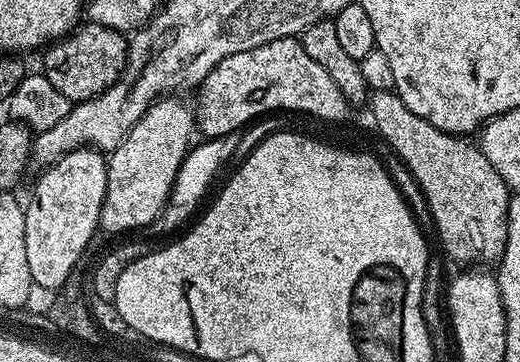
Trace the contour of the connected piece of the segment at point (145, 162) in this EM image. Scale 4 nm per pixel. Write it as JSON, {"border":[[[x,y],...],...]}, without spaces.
{"border":[[[181,96],[158,98],[141,117],[139,124],[131,128],[123,144],[108,155],[107,192],[101,209],[102,231],[121,234],[124,230],[137,230],[140,226],[149,228],[161,215],[195,135],[194,107],[185,106],[184,100],[177,97]]]}

